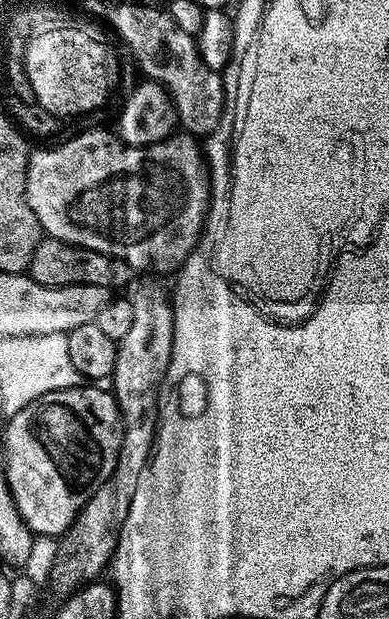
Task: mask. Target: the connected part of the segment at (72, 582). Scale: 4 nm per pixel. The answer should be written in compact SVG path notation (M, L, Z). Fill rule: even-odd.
M145 282L132 287L131 301L135 313L127 336L117 343L115 368L111 379L111 393L119 404L123 420L123 444L111 476L99 484L99 488L87 500L79 516L71 524L67 533L60 535L57 547L55 573L52 585L64 592L72 592L106 573L108 564L117 547L117 534L123 520L127 520L127 508L131 508L131 496L143 468L153 454L153 444L157 441L157 413L161 403L161 385L165 383L167 368L171 364L173 351L173 303L168 289L157 282Z

